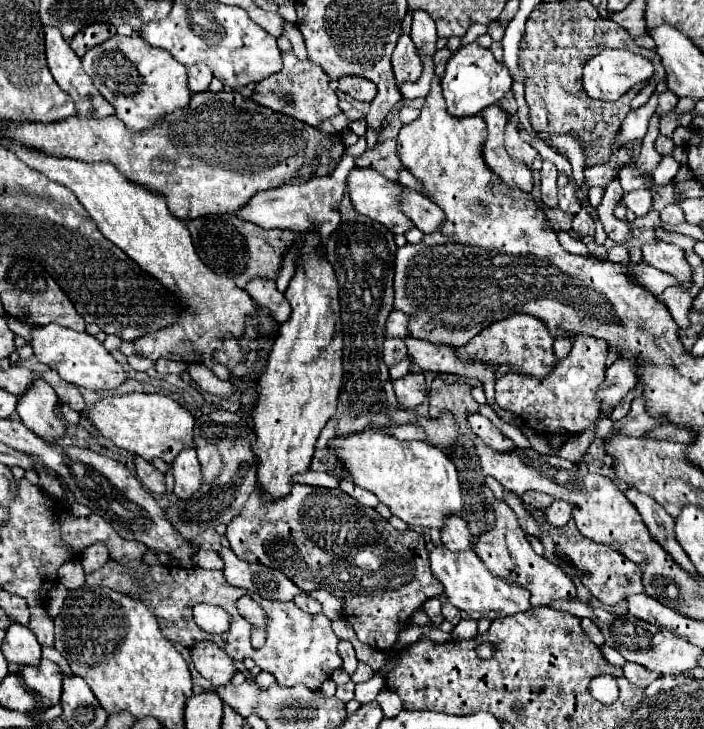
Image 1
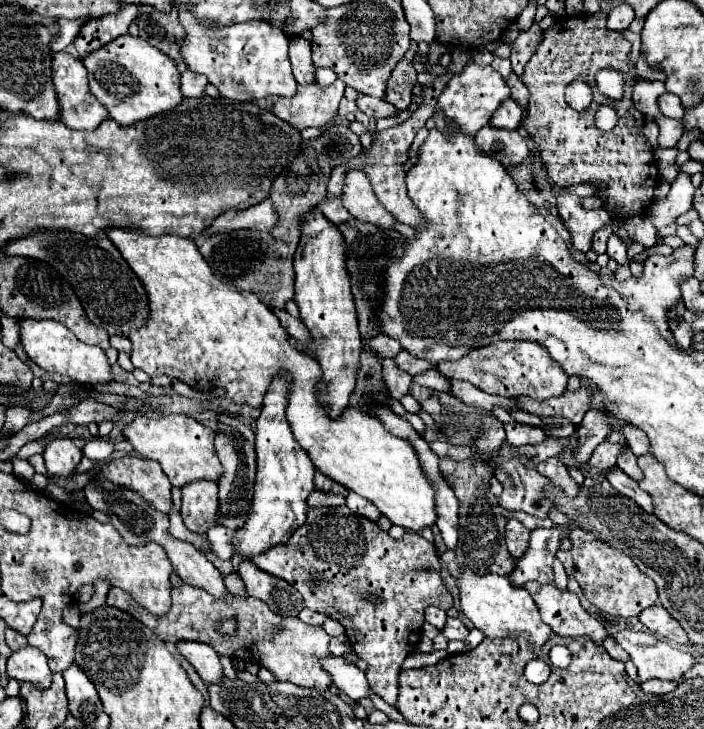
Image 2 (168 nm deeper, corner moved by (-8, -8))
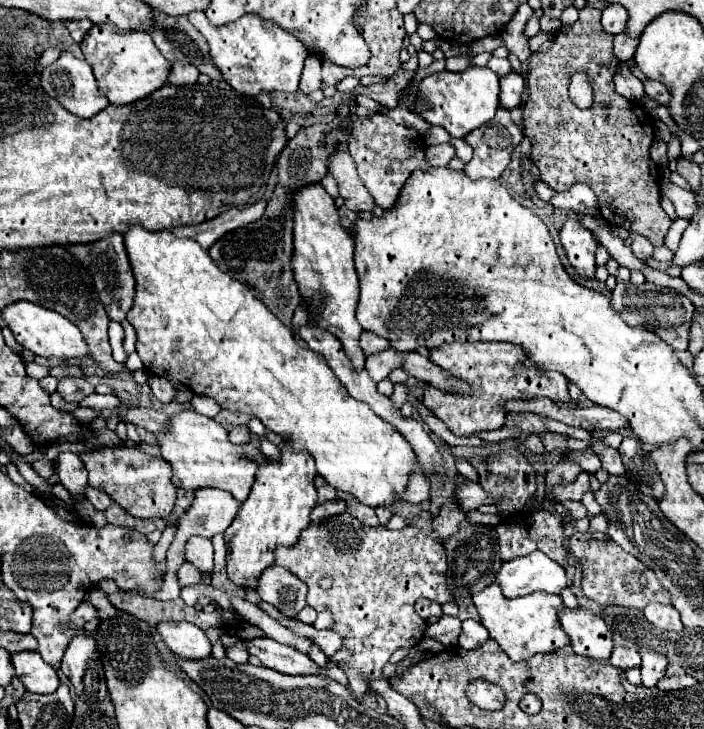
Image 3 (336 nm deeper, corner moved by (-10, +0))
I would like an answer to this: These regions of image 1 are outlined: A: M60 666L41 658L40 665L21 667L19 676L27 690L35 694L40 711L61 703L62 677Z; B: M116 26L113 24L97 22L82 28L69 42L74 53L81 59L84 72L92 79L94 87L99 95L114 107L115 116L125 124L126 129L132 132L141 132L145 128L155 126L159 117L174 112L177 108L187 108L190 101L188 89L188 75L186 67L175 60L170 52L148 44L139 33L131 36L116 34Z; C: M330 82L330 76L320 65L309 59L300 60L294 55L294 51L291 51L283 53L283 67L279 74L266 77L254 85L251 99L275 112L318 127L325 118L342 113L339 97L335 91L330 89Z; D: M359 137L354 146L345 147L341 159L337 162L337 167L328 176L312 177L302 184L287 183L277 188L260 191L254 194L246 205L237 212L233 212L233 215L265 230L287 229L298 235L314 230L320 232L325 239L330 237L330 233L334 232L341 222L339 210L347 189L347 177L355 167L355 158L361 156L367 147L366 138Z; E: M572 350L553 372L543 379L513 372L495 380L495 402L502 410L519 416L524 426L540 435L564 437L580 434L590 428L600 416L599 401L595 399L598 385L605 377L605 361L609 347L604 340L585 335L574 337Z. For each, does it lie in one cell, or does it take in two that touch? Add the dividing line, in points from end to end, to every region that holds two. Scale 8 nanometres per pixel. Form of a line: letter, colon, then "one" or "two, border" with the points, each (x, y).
A: one
B: two, border (116, 34), (90, 47), (81, 56), (81, 59)
C: one
D: one
E: one

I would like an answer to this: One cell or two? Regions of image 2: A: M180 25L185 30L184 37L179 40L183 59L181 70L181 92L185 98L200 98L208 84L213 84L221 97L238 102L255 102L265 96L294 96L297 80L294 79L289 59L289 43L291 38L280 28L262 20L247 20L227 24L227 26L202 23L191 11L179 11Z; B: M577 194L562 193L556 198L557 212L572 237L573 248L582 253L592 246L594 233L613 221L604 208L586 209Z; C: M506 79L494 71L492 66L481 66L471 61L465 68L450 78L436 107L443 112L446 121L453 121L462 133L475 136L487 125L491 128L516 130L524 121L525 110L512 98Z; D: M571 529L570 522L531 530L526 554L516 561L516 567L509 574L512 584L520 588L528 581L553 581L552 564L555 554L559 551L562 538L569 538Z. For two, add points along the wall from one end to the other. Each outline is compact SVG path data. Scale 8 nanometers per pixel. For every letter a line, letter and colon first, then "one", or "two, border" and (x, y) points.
A: two, border (183, 68), (201, 73), (210, 83)
B: one
C: two, border (509, 98), (489, 118), (489, 124)
D: one

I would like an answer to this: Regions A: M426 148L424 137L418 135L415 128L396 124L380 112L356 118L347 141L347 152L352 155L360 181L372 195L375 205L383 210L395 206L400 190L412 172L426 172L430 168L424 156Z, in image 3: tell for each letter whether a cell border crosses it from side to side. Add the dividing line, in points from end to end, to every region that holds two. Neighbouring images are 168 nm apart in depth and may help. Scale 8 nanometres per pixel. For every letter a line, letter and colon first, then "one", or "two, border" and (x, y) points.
A: one

